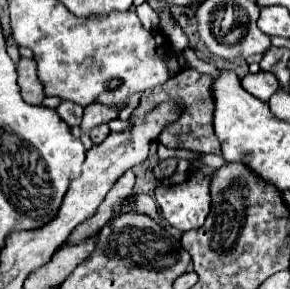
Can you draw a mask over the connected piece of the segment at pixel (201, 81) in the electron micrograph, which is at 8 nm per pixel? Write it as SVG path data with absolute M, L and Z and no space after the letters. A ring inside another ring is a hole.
M184 70L180 72L178 76L166 80L164 84L148 90L142 94L142 100L140 100L140 106L134 110L134 118L138 116L144 116L150 108L154 108L156 104L160 102L184 102L184 112L180 116L178 122L174 122L172 126L168 126L162 134L160 134L160 142L166 146L166 148L186 148L186 150L194 150L194 152L200 152L200 154L220 154L220 142L214 134L214 126L212 126L212 120L214 120L214 98L212 98L212 78L208 74L200 74L196 70Z

